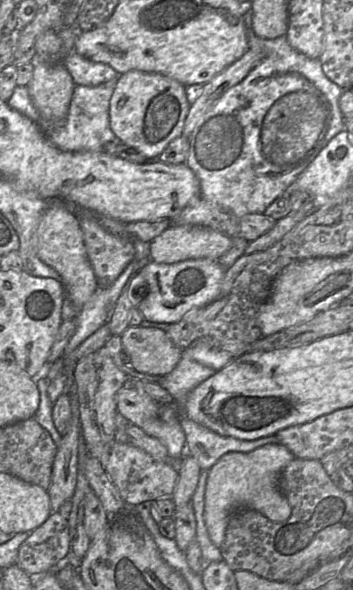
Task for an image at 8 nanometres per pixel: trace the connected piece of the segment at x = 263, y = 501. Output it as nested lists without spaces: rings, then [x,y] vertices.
[[[266,444],[251,452],[229,452],[223,455],[209,470],[205,489],[204,519],[211,541],[220,548],[231,514],[239,508],[256,510],[273,522],[283,522],[290,517],[291,507],[281,493],[279,478],[283,469],[294,459],[292,452],[281,444]]]

